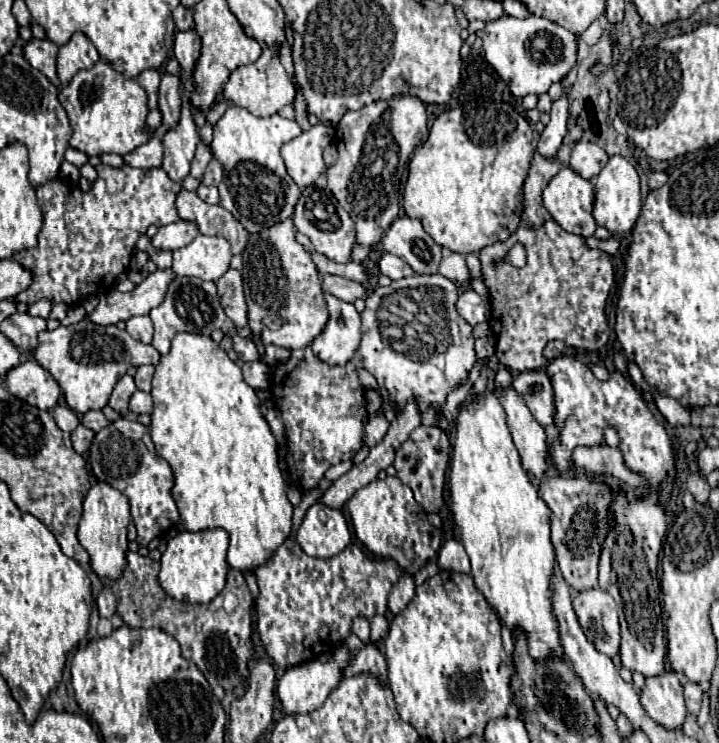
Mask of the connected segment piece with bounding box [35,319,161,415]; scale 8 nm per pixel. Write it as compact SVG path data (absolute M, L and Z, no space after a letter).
M85 319L55 331L43 331L35 349L37 363L53 375L67 399L67 405L79 415L91 409L103 409L115 383L127 373L127 367L157 365L159 357L161 355L155 347L135 341L127 331L117 329L117 325L101 327Z

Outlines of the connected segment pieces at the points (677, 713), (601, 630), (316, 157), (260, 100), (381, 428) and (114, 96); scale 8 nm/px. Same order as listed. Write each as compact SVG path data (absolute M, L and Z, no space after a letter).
M663 671L661 675L647 677L641 689L641 703L651 719L663 727L681 727L685 721L683 687L675 671Z
M601 589L581 591L573 599L573 609L587 639L595 643L597 651L615 657L619 653L619 621L613 597Z
M315 125L283 145L281 157L285 161L287 173L299 187L315 183L315 179L325 171L323 150L334 138L334 128Z
M265 47L261 57L253 63L253 65L245 65L245 67L237 67L229 81L225 83L223 89L223 97L227 101L231 101L233 105L247 109L249 113L257 115L257 117L269 117L279 113L285 105L289 105L295 97L295 87L287 77L287 71L283 69L283 65L279 63L279 55L277 49L273 47Z
M381 413L377 417L367 417L365 419L365 443L369 447L377 445L385 437L387 429L389 429L389 421Z
M97 61L91 69L83 69L71 79L71 83L61 89L59 95L73 127L69 147L85 155L103 155L103 153L131 153L139 143L151 139L147 133L147 93L137 83L137 79L125 79L109 63Z

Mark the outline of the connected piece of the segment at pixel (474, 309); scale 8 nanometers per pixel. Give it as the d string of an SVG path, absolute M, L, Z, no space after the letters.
M467 289L465 293L459 295L459 301L457 301L457 311L459 315L471 323L473 327L481 321L485 321L485 303L483 299L473 291L473 289Z

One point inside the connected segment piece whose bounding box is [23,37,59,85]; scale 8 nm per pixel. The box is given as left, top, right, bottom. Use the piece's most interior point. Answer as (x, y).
(41, 53)

